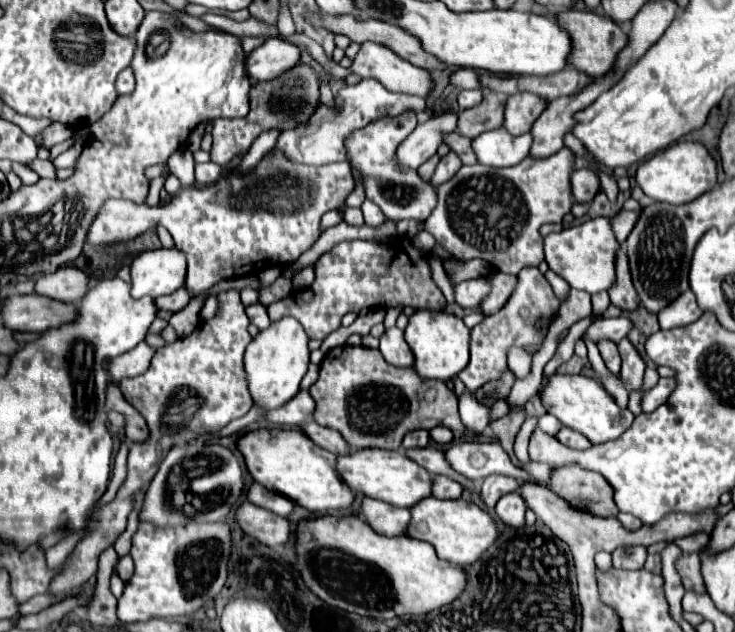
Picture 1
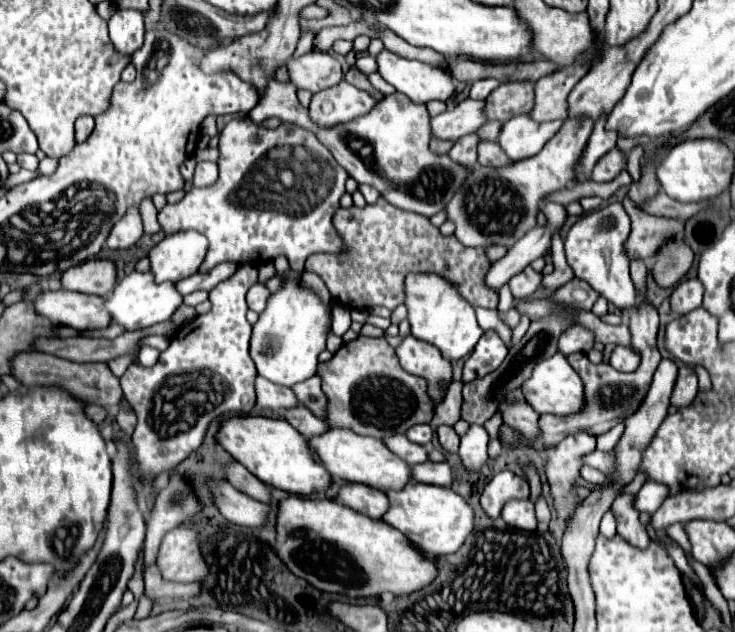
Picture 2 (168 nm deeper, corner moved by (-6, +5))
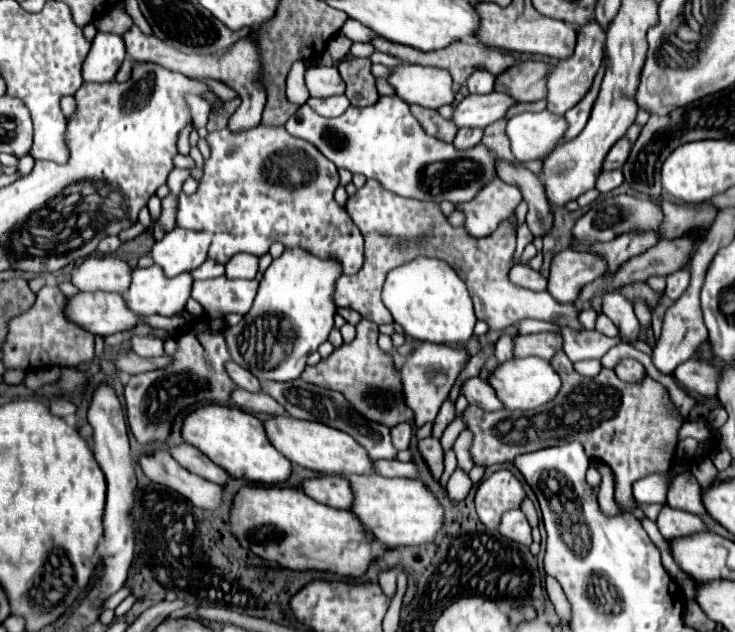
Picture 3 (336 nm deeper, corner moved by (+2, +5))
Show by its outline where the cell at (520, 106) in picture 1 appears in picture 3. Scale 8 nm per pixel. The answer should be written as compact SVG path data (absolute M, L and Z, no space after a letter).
M594 20L578 30L578 44L574 50L574 56L558 62L548 76L548 110L550 112L564 114L566 110L576 106L584 98L584 94L590 90L594 76L602 64L602 46L604 46L604 32Z

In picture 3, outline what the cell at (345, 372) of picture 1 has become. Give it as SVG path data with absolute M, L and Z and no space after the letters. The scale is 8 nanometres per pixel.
M360 320L356 324L356 332L358 334L352 344L344 344L342 348L334 350L328 360L320 360L316 366L306 366L300 378L316 386L342 392L356 412L372 422L386 424L388 428L400 422L412 422L412 410L404 402L402 382L392 368L392 356L382 354L376 344L378 326L372 320Z

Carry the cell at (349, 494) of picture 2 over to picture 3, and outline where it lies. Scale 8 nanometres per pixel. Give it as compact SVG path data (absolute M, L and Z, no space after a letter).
M344 476L306 478L302 480L302 490L316 502L322 502L332 508L350 510L352 506L352 490L350 490L348 478Z

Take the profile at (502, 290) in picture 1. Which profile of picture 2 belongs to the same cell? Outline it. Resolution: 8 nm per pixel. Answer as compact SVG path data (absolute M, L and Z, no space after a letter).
M528 266L528 268L524 268L520 274L512 276L510 282L508 282L508 286L510 286L510 290L512 290L512 296L514 296L516 300L520 300L520 298L528 298L530 294L534 294L534 290L540 286L540 280L542 280L542 274L534 272L534 270Z

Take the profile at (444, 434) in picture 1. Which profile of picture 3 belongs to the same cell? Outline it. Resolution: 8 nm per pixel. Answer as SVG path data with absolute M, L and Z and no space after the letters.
M424 438L418 442L418 452L422 460L426 462L430 474L434 480L440 480L442 470L444 470L444 452L440 448L440 440L436 438Z

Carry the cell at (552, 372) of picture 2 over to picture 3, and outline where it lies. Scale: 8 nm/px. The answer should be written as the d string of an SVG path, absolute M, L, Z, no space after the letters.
M512 358L506 360L502 364L498 364L490 376L488 376L488 384L494 388L498 400L504 404L504 408L508 410L532 410L538 408L540 404L546 404L548 400L552 400L556 396L556 392L560 390L560 376L556 376L554 368L550 366L548 360L542 358Z

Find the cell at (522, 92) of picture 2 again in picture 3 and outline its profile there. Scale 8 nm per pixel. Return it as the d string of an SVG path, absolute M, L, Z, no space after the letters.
M524 60L508 70L504 70L500 76L496 76L496 92L506 92L518 102L534 102L546 98L546 80L552 72L552 66L538 60Z

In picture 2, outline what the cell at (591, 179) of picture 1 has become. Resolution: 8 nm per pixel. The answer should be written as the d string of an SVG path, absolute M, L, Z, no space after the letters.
M614 148L596 162L596 166L594 166L592 174L590 174L590 180L592 182L610 182L610 180L614 180L618 176L622 166L624 166L624 156L620 154L620 150Z

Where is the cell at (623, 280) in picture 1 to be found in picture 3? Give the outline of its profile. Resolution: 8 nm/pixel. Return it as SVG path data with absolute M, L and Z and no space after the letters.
M558 350L556 356L552 356L550 364L558 372L558 376L562 380L562 388L560 388L556 400L542 404L540 408L534 408L532 412L512 412L512 410L502 410L502 408L488 412L488 410L482 410L480 406L474 406L474 404L466 406L462 416L464 416L468 430L474 436L472 446L470 446L472 462L476 466L486 468L492 464L512 462L518 454L526 454L526 452L534 452L534 450L542 450L542 448L550 448L550 446L560 446L566 442L580 442L584 446L584 452L588 458L594 458L594 460L608 464L612 468L612 472L616 474L616 500L622 506L634 508L632 482L638 478L646 478L650 474L668 472L672 468L674 450L678 444L678 430L680 430L684 420L682 420L678 408L674 406L674 402L670 400L668 390L662 384L654 382L650 376L646 376L644 382L636 382L636 384L620 382L618 376L606 368L594 378L580 376L574 370L568 356L564 354L564 350Z

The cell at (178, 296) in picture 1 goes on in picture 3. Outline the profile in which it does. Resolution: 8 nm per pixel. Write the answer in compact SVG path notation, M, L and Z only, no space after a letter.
M208 258L200 268L196 268L196 270L192 272L194 280L208 280L208 278L216 278L216 276L222 276L222 274L224 274L224 266L218 264L218 262L212 260L212 258Z

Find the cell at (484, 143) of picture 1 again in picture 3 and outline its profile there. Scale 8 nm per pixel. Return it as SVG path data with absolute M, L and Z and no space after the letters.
M522 112L508 122L508 138L512 142L514 158L524 164L530 160L544 160L564 138L568 122L564 116L542 112Z

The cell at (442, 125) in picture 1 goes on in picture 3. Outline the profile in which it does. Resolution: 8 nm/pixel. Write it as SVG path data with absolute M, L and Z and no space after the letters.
M490 92L484 96L470 94L458 104L454 122L458 128L486 128L488 124L504 118L512 106L516 106L516 100L504 92Z

